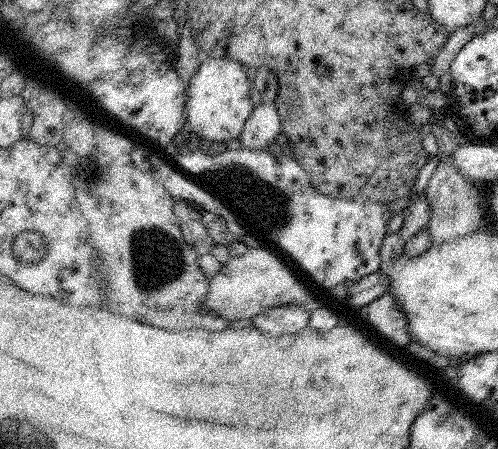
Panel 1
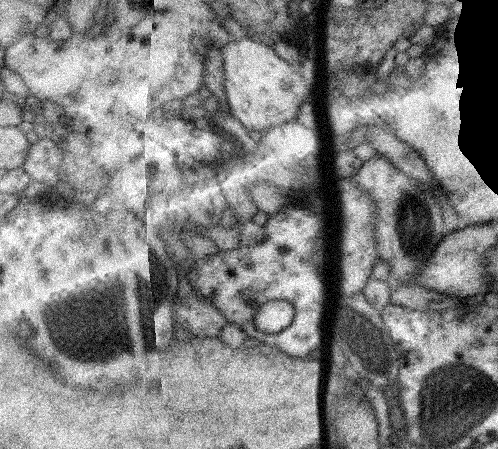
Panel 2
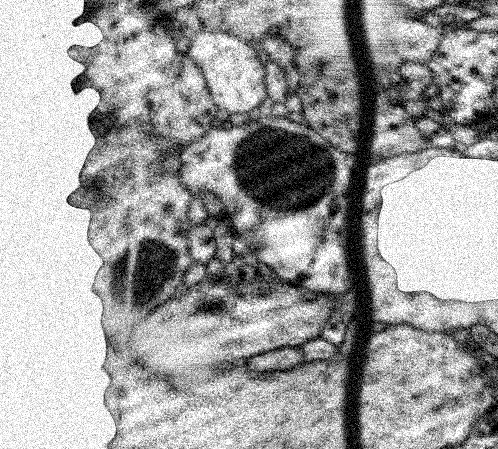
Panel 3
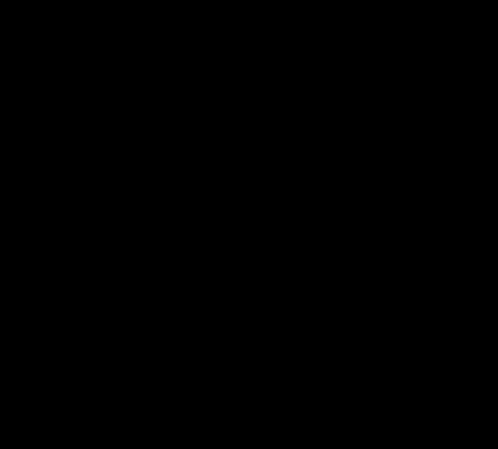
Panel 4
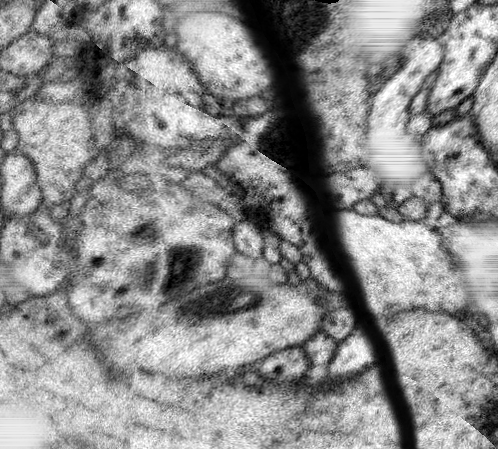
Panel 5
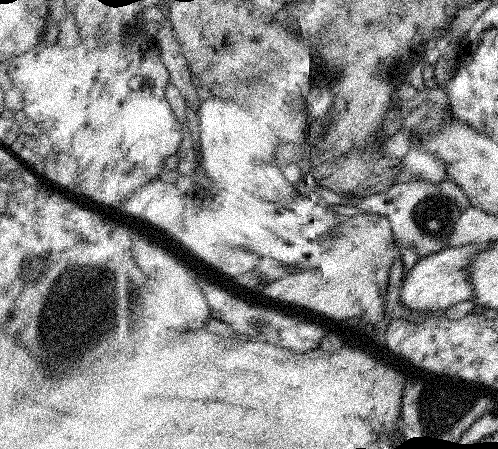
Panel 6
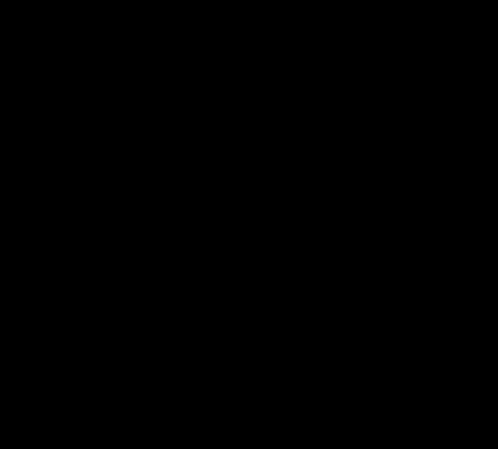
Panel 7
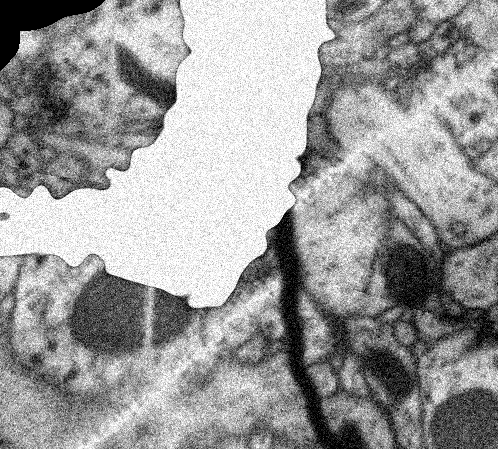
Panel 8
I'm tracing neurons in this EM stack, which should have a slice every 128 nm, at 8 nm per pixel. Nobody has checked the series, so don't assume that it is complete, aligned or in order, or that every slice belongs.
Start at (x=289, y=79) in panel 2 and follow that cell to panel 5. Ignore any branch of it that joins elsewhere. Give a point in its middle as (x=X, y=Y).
(x=233, y=55)

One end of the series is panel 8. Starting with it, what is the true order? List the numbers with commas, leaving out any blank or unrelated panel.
8, 2, 6, 1, 3, 5

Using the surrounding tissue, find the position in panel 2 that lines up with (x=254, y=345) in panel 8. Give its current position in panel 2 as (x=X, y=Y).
(x=234, y=336)

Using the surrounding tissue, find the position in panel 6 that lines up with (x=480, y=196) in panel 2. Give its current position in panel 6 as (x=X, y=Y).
(x=496, y=209)

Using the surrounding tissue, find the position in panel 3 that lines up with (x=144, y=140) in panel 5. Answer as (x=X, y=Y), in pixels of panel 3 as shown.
(x=128, y=126)

